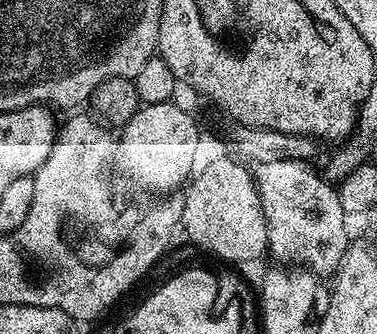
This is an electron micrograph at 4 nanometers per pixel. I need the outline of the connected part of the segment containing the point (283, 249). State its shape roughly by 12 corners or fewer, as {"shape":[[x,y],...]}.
{"shape":[[306,160],[253,168],[267,252],[320,278],[347,251],[336,185]]}

